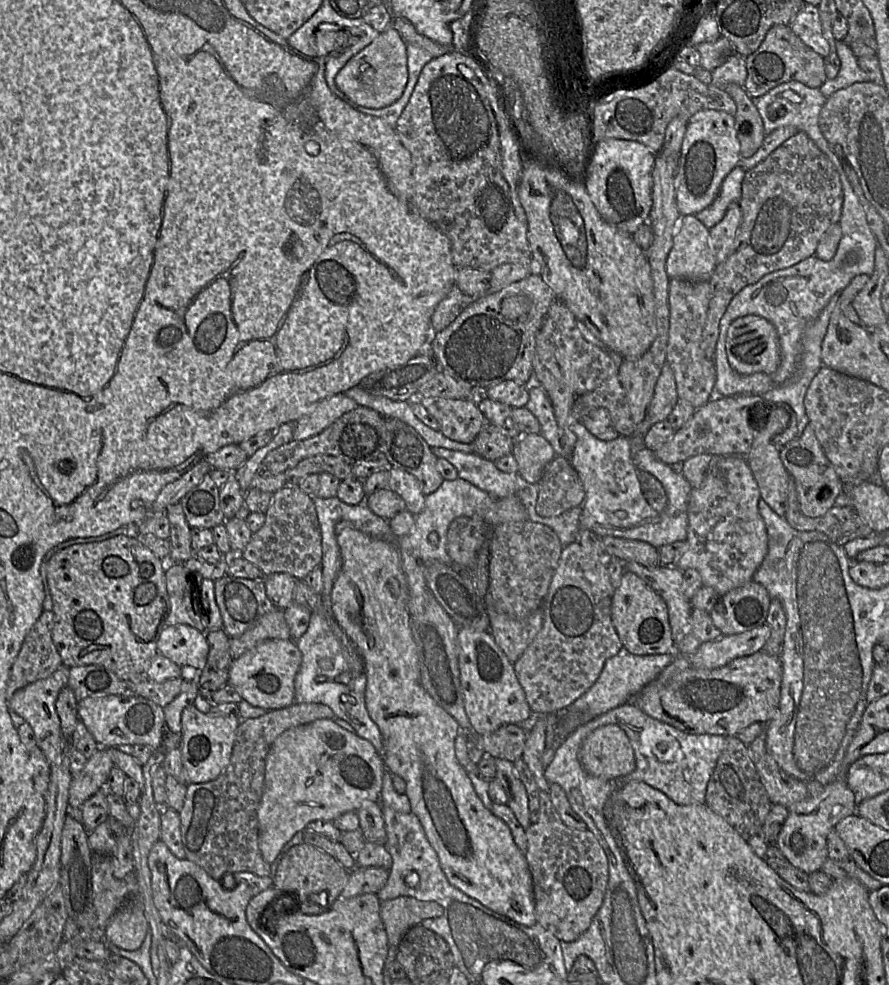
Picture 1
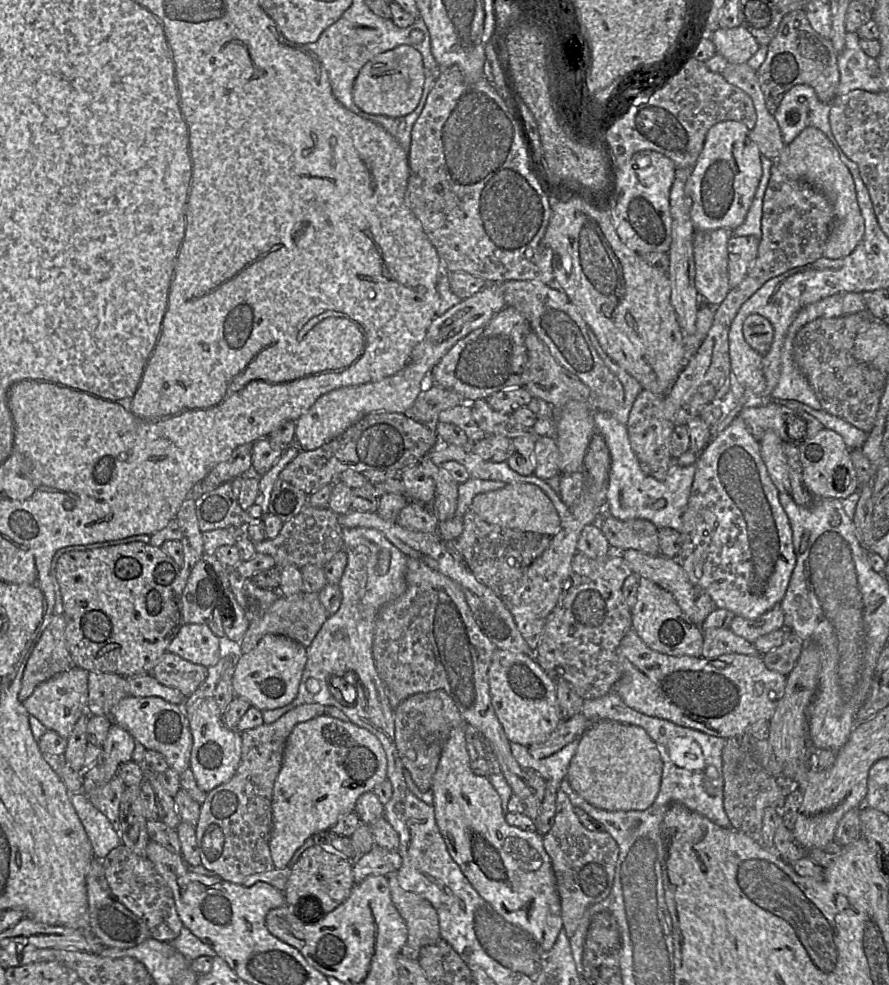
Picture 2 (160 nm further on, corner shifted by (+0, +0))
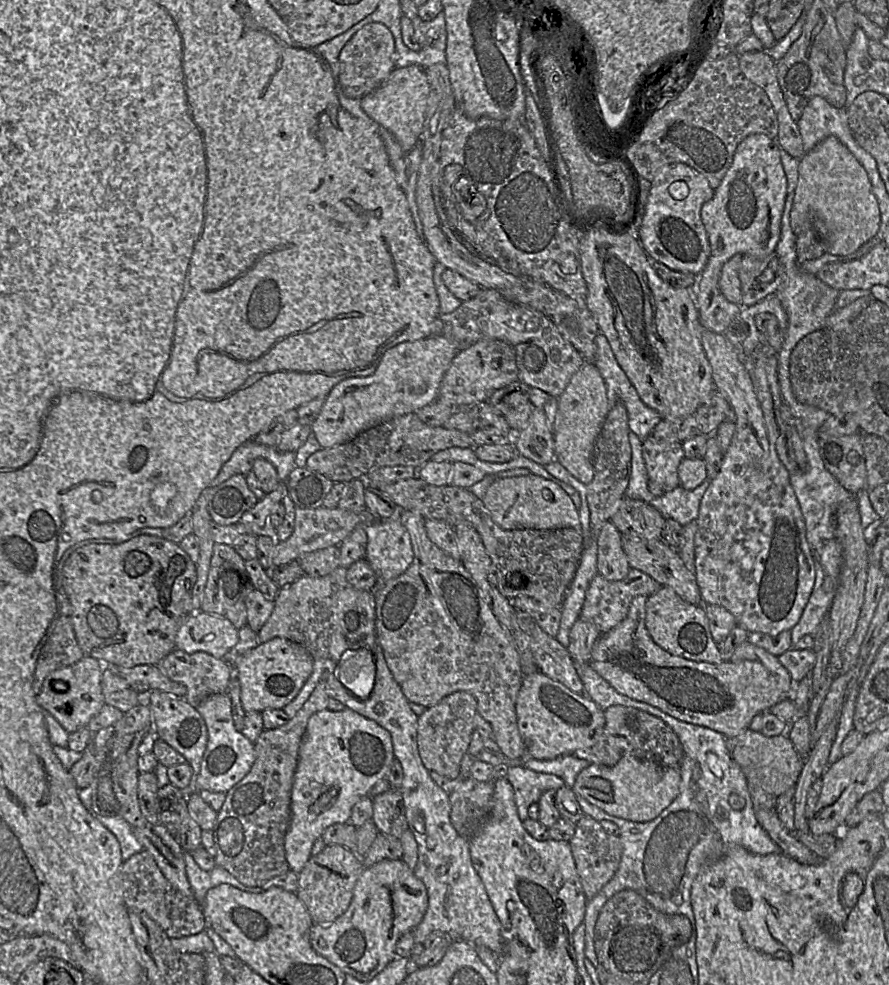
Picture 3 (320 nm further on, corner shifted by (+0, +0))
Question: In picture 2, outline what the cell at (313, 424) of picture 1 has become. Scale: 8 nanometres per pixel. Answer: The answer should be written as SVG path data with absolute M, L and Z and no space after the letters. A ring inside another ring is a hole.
M487 284L481 291L462 300L429 326L425 338L415 346L410 362L398 373L377 382L342 387L319 397L310 409L296 420L295 440L304 451L319 448L338 437L351 425L374 412L405 413L430 382L430 372L442 357L462 338L489 322L506 305L499 288Z

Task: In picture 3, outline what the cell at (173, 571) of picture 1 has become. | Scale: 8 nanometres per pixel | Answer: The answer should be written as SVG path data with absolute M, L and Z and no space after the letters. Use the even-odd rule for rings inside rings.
M215 543L200 611L220 615L231 621L239 630L247 625L245 598L254 589L245 567L245 560L232 545Z

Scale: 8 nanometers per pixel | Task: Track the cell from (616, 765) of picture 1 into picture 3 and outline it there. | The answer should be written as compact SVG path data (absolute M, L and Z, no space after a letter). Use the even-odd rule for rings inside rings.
M632 756L621 758L614 766L590 763L576 777L572 790L576 796L611 816L634 822L648 822L658 817L680 793L679 769Z

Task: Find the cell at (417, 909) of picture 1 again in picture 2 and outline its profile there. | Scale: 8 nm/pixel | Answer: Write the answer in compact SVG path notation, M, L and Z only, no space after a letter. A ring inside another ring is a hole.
M397 871L388 874L388 878L392 902L408 929L406 944L420 949L442 939L438 914L432 904L416 893L404 891L398 883Z

